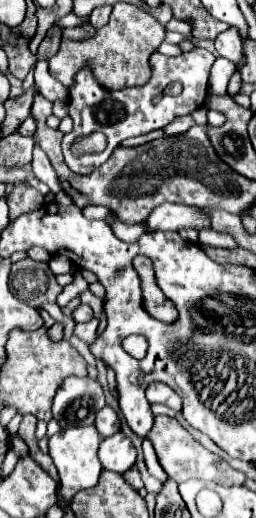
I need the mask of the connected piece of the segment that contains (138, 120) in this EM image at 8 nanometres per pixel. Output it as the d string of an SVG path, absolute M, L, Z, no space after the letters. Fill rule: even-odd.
M196 47L194 51L183 52L180 57L169 57L158 51L154 51L150 55L152 79L144 87L130 89L130 93L116 93L116 91L104 89L96 81L96 77L90 71L90 67L82 67L76 73L74 83L68 89L70 91L68 109L70 109L70 117L74 119L74 129L68 135L64 135L64 141L62 141L66 165L74 173L88 175L94 169L98 169L124 139L146 135L146 133L150 133L154 129L164 129L176 117L188 115L194 109L202 107L202 103L206 101L206 95L208 95L208 75L210 75L210 67L214 65L214 61L216 61L216 57L210 51L200 49L200 47ZM172 83L180 83L182 85L182 91L178 95L166 93L166 87L172 85ZM158 93L162 95L162 99L158 103L152 103L152 99ZM94 131L102 131L104 135L108 135L108 147L102 153L74 155L72 153L74 141L78 137L86 137L86 135L90 135Z

